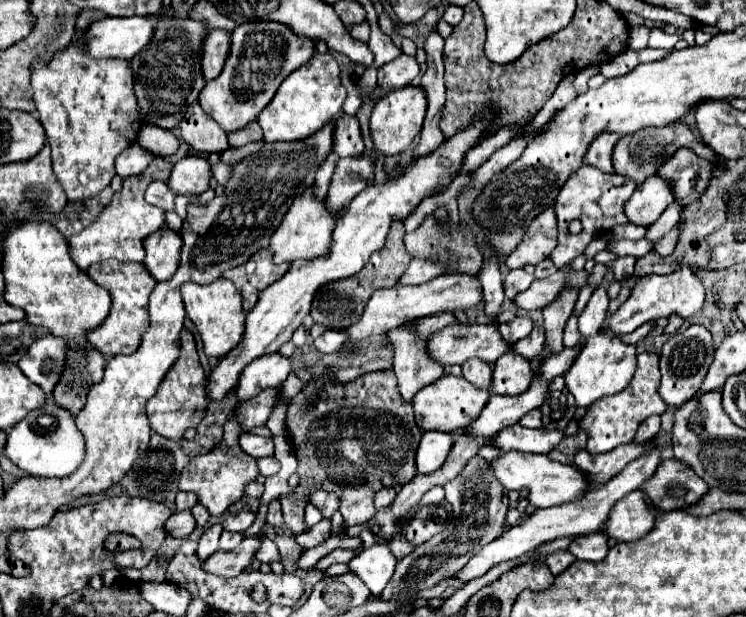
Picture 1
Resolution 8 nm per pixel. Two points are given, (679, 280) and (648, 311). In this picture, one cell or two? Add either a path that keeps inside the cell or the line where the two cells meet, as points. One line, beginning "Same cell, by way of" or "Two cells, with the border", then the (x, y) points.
Same cell, by way of (674, 304)

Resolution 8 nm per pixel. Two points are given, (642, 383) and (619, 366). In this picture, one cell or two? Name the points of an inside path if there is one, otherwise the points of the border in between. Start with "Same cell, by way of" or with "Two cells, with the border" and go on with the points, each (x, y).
Two cells, with the border (588, 406), (592, 406), (598, 399), (616, 395), (616, 393), (620, 393), (620, 391), (623, 391), (630, 385), (636, 372), (639, 352)

